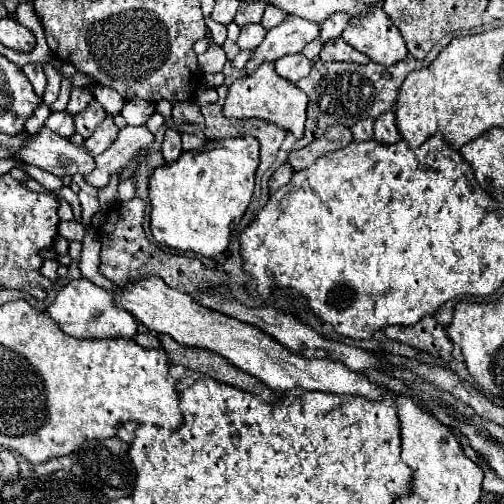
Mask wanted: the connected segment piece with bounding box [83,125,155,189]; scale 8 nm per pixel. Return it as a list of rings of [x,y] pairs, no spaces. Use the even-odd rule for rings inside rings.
[[[127,125],[125,129],[119,131],[117,141],[107,151],[95,157],[95,169],[83,179],[97,189],[107,187],[111,177],[115,173],[121,173],[125,167],[129,167],[141,151],[147,151],[151,147],[153,141],[155,135],[145,125],[141,127]]]

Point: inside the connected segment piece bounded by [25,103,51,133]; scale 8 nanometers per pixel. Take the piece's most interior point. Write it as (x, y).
(34, 122)

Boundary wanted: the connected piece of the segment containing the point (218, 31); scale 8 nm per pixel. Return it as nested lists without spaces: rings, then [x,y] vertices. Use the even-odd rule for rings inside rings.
[[[205,19],[205,23],[207,23],[207,27],[211,29],[211,37],[213,37],[213,41],[217,43],[217,45],[223,45],[225,43],[225,39],[227,39],[227,27],[225,25],[221,25],[221,23],[215,23],[213,19]]]

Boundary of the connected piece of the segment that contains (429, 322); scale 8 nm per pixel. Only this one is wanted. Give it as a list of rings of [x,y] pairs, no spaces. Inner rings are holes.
[[[423,317],[413,327],[391,325],[385,329],[385,335],[419,351],[427,351],[429,355],[439,355],[445,361],[453,359],[453,343],[445,337],[445,329],[435,321],[435,317]]]

